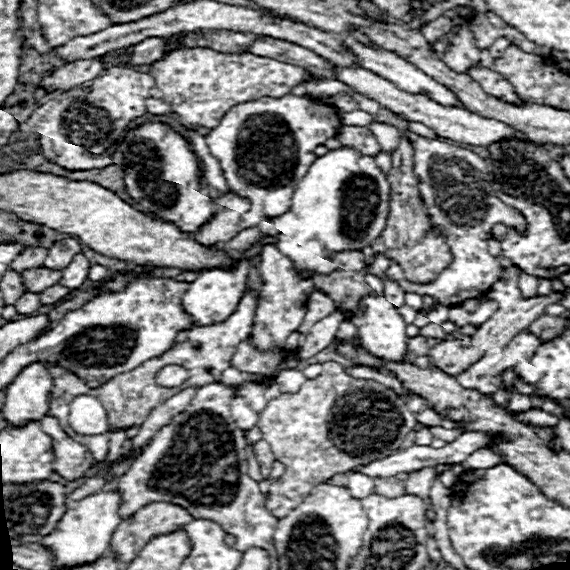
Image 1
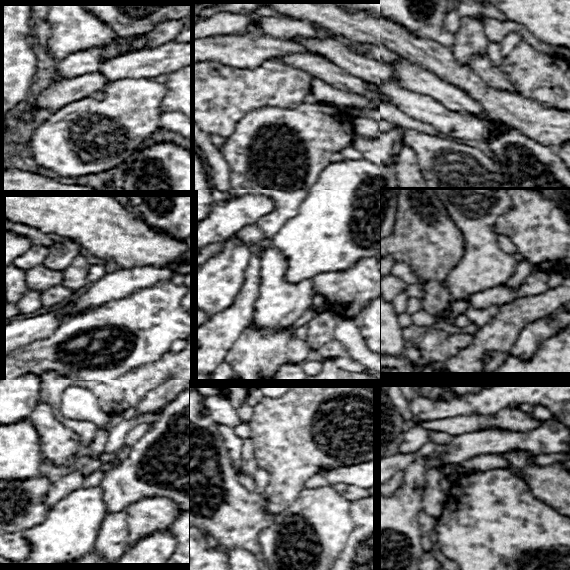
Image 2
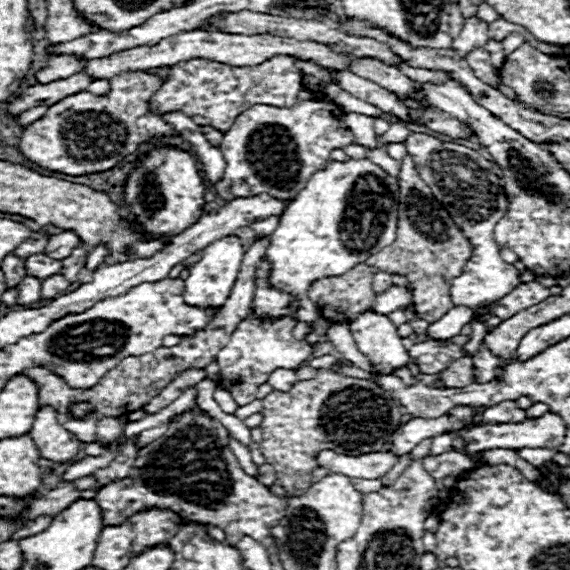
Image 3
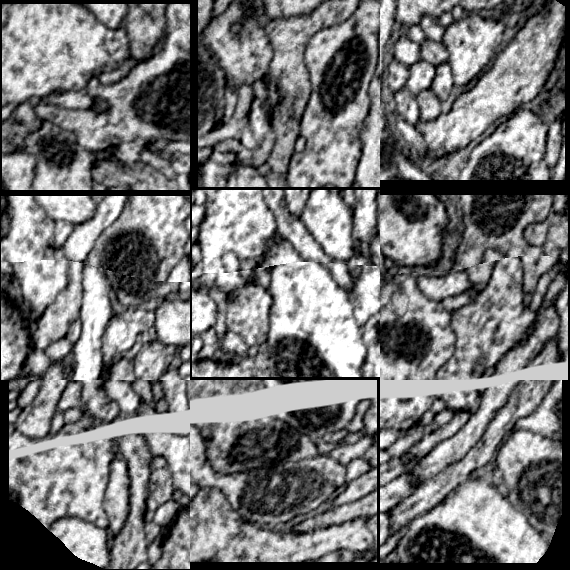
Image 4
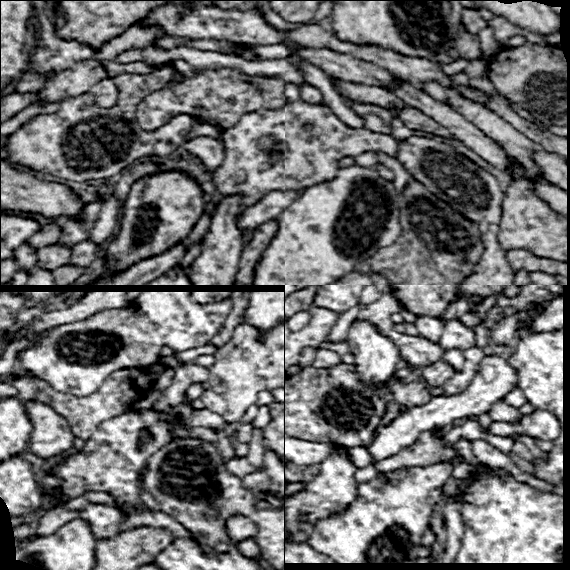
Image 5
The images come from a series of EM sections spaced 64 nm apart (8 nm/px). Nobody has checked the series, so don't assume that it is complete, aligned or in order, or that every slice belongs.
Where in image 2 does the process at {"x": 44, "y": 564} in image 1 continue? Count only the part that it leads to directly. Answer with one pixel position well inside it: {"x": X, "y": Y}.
{"x": 12, "y": 546}

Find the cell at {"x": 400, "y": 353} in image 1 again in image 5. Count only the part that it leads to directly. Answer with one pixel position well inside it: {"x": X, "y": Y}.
{"x": 376, "y": 358}

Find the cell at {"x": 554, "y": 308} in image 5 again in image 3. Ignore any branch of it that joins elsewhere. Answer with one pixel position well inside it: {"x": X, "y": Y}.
{"x": 550, "y": 334}

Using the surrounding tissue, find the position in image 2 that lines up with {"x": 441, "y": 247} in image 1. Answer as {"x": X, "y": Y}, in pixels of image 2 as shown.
{"x": 450, "y": 242}

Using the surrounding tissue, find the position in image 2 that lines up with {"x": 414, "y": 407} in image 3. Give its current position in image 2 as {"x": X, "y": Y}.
{"x": 414, "y": 413}

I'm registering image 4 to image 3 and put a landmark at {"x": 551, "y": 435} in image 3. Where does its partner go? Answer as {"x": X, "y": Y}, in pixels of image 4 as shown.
{"x": 29, "y": 423}

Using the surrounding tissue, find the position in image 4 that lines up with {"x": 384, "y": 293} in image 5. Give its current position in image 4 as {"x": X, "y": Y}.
{"x": 220, "y": 350}

